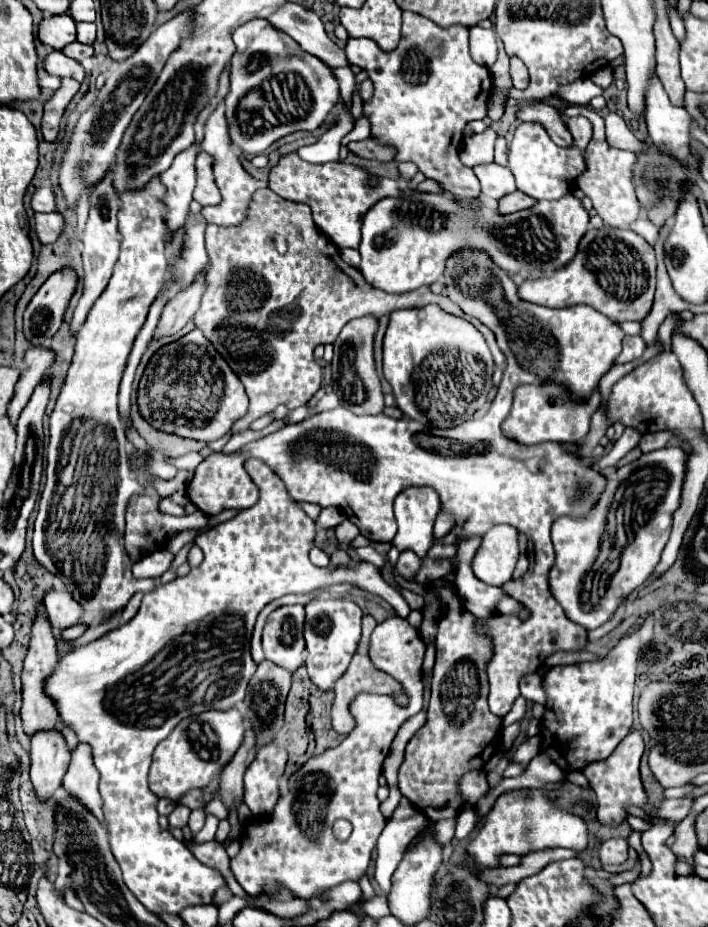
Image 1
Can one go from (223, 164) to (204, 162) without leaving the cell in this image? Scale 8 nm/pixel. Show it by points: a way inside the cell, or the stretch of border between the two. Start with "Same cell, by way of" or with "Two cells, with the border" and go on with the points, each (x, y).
Two cells, with the border (202, 151), (213, 157), (213, 174), (221, 195), (220, 203), (203, 208)

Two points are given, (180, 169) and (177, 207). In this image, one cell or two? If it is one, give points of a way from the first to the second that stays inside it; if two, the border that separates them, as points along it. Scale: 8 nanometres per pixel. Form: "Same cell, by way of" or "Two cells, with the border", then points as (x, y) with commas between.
Same cell, by way of (180, 188)

